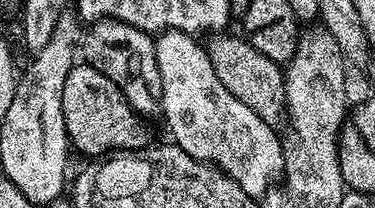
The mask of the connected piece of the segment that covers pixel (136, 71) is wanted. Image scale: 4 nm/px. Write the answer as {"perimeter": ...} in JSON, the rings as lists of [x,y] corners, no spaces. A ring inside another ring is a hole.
{"perimeter":[[[95,20],[83,36],[84,63],[99,70],[119,86],[133,111],[141,116],[160,111],[162,84],[156,60],[154,37],[121,20]]]}

